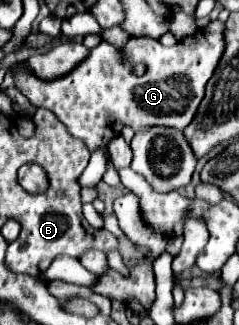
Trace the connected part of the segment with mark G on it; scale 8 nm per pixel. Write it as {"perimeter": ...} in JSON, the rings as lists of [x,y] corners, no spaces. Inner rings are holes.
{"perimeter":[[[211,21],[205,29],[181,39],[173,47],[163,47],[159,39],[151,37],[131,37],[123,49],[101,41],[67,77],[45,83],[27,71],[17,71],[17,87],[35,107],[53,111],[69,133],[83,139],[91,151],[97,147],[105,149],[107,143],[121,133],[123,125],[131,125],[135,131],[153,125],[185,129],[185,125],[193,121],[205,85],[223,55],[223,27],[221,21]],[[121,51],[127,53],[125,63],[121,61]],[[139,61],[147,65],[143,77],[135,77],[131,71],[131,65]]]}

